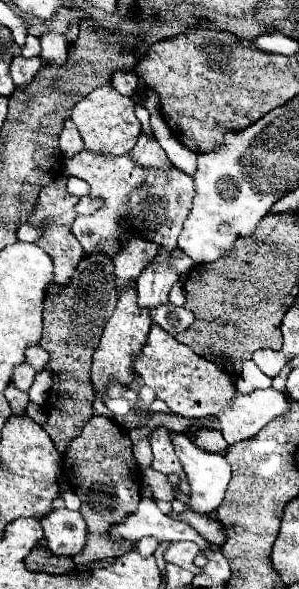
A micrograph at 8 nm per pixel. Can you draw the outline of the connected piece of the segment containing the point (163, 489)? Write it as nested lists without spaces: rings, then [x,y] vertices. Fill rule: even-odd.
[[[146,468],[142,472],[142,482],[148,484],[152,488],[152,494],[154,494],[154,500],[168,500],[172,502],[174,500],[174,490],[172,490],[172,484],[168,482],[168,478],[160,472],[154,472],[152,468]]]

